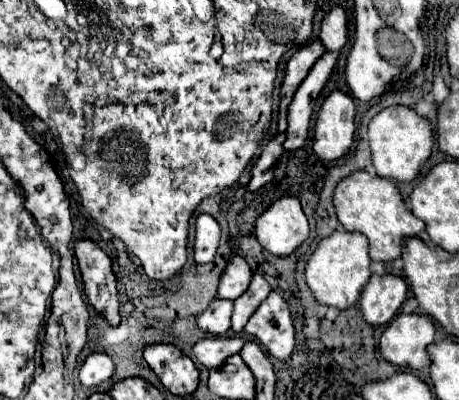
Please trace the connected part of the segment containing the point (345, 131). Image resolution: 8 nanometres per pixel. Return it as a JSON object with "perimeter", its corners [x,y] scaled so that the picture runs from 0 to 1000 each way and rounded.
{"perimeter":[[[725,225],[704,250],[682,315],[682,380],[699,400],[734,400],[756,385],[773,330],[773,260],[765,240]]]}

